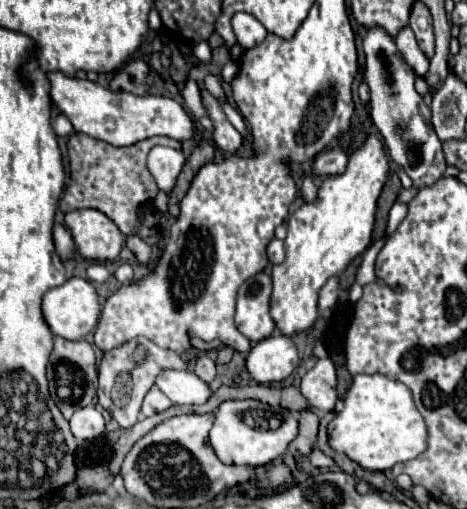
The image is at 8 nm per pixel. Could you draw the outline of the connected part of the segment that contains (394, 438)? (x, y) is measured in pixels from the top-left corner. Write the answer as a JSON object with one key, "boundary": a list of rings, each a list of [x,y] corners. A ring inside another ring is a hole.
{"boundary":[[[356,375],[344,409],[328,423],[328,445],[368,471],[386,471],[426,449],[426,425],[406,385],[384,375]]]}

